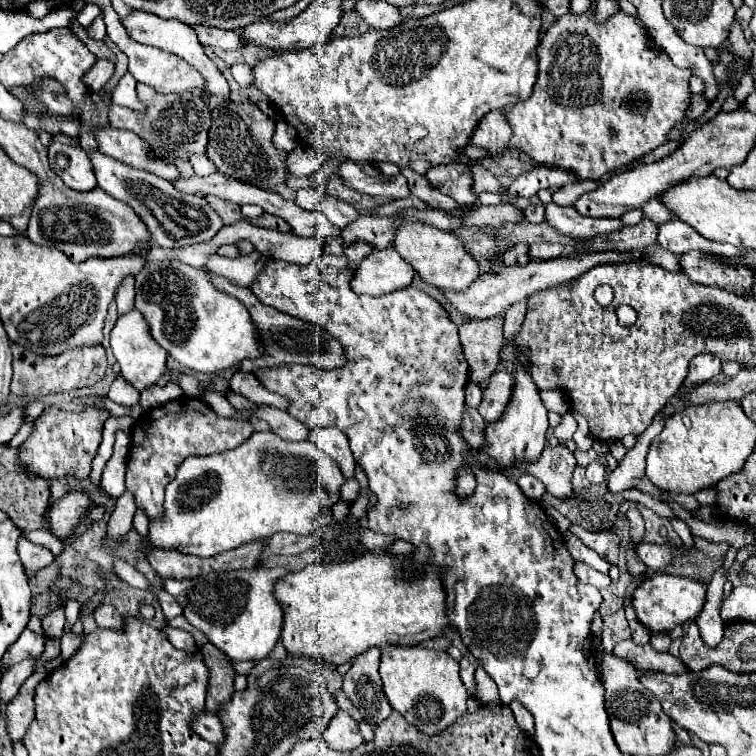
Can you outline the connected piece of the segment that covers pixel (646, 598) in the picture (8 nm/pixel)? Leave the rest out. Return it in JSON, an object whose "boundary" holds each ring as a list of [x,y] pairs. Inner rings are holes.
{"boundary":[[[658,572],[658,574],[652,574],[650,578],[646,578],[634,590],[632,604],[634,604],[638,620],[646,628],[650,628],[652,632],[668,632],[676,626],[682,626],[686,620],[696,618],[702,612],[702,608],[706,604],[706,590],[708,590],[708,584],[704,584],[704,582]]]}

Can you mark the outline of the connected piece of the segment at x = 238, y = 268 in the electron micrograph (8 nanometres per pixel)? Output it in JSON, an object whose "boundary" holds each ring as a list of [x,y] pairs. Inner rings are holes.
{"boundary":[[[257,250],[237,258],[226,258],[220,254],[212,254],[212,256],[208,256],[206,268],[212,274],[220,274],[220,276],[232,280],[234,284],[250,288],[254,284],[254,280],[258,278],[258,274],[264,270],[267,261],[268,258]]]}

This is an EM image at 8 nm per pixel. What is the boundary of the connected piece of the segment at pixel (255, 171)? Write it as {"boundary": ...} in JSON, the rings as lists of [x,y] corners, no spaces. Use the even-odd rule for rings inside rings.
{"boundary":[[[216,100],[216,104],[212,106],[212,128],[208,130],[206,156],[224,176],[258,186],[262,190],[272,190],[288,178],[284,170],[286,152],[274,148],[272,134],[274,122],[256,104]]]}

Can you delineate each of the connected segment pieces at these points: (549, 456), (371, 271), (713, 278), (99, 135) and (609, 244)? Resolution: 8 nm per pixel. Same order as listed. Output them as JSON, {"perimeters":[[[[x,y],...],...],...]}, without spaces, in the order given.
{"perimeters":[[[[546,446],[538,462],[520,462],[514,470],[532,474],[546,486],[552,496],[566,498],[572,494],[572,472],[576,466],[576,458],[566,446]]],[[[390,246],[372,252],[360,262],[352,276],[352,290],[356,294],[380,296],[410,286],[412,278],[412,266],[404,262],[402,256]]],[[[686,252],[680,258],[684,274],[698,284],[706,286],[718,286],[728,292],[740,294],[740,296],[750,296],[750,286],[754,280],[754,274],[748,272],[744,266],[724,266],[722,262],[714,262],[706,258],[702,252]]],[[[110,126],[96,128],[92,132],[98,140],[100,152],[104,152],[106,156],[112,156],[114,160],[120,160],[132,168],[152,172],[164,180],[180,178],[180,170],[174,164],[168,164],[166,160],[156,160],[148,144],[144,144],[144,140],[140,140],[140,136],[136,136],[134,132],[116,130]]],[[[644,218],[636,226],[626,226],[606,236],[592,238],[590,250],[646,250],[656,244],[658,224]]]]}

